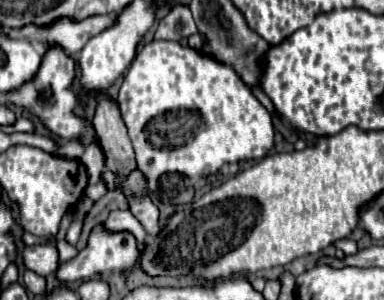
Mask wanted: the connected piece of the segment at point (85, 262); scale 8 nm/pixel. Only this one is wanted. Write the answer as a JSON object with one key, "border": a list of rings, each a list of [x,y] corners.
{"border":[[[102,225],[94,227],[88,239],[88,247],[78,253],[78,257],[70,259],[68,263],[58,263],[56,279],[60,283],[72,283],[72,281],[86,281],[88,277],[96,273],[112,273],[112,271],[128,271],[138,261],[138,245],[136,239],[130,233],[108,233]]]}

